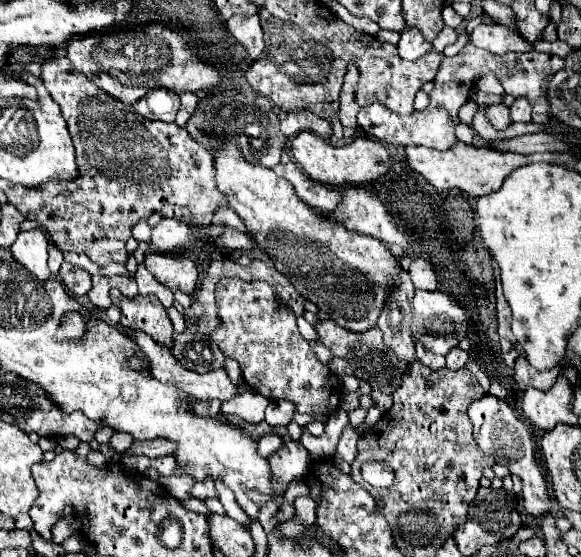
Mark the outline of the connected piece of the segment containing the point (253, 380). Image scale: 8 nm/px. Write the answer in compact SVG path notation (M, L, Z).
M225 278L216 286L220 326L210 334L224 356L238 360L244 382L270 400L294 400L304 414L330 414L340 402L340 380L324 366L298 332L294 312L278 302L268 282L242 282Z

